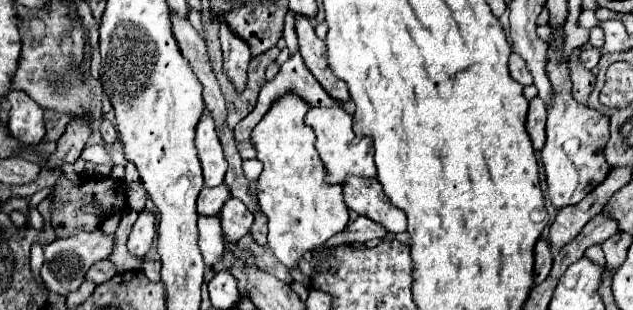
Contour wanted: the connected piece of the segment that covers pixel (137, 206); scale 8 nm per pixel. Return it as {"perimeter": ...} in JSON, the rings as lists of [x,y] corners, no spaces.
{"perimeter":[[[125,183],[127,191],[127,199],[129,199],[129,207],[137,212],[145,209],[147,193],[143,186],[138,183]]]}

